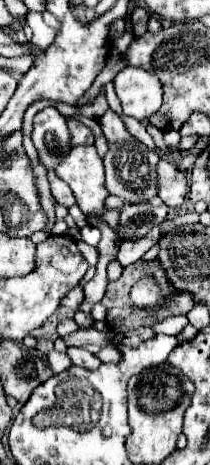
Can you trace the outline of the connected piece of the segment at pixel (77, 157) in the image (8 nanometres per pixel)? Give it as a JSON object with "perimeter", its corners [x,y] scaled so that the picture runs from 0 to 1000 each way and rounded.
{"perimeter":[[[367,314],[348,323],[329,323],[310,331],[310,340],[281,348],[281,357],[262,361],[262,374],[329,396],[329,404],[348,409],[357,426],[367,426],[367,443],[395,452],[395,460],[443,460],[481,473],[500,473],[529,490],[557,490],[567,477],[567,452],[510,452],[490,443],[500,426],[519,422],[500,409],[500,374],[490,374],[490,344],[462,331],[452,314]]]}

